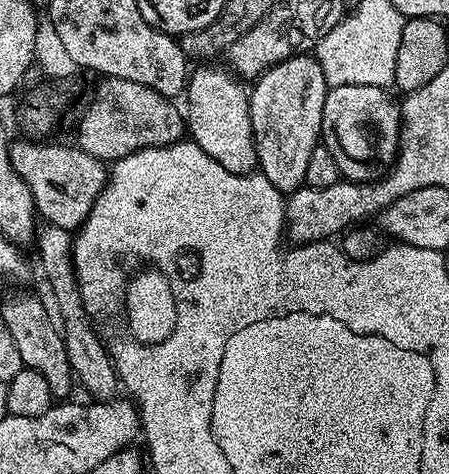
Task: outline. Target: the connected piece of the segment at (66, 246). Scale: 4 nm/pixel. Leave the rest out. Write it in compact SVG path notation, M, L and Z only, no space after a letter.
M40 224L35 231L34 248L39 248L39 265L47 276L47 285L51 288L51 297L59 308L58 320L61 322L61 332L65 351L69 355L69 367L72 378L88 393L88 398L96 401L110 401L120 392L119 374L111 361L102 337L93 328L92 318L83 306L79 294L79 284L75 278L75 260L71 258L73 237L70 232L56 225Z

